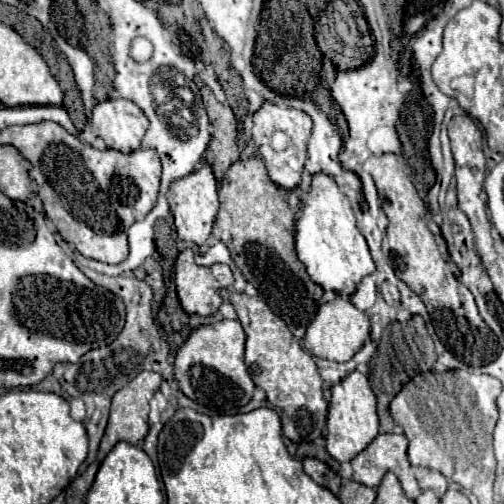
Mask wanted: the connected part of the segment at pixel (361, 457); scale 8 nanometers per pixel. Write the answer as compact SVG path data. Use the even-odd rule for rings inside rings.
M379 434L353 460L353 478L365 486L379 486L385 472L395 472L409 500L419 496L413 466L407 460L407 438L403 434Z

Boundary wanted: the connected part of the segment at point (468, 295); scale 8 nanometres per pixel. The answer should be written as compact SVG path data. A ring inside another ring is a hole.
M395 154L371 156L365 162L365 170L373 176L383 202L383 210L389 218L387 242L391 248L391 262L393 262L397 278L401 278L425 302L431 322L435 326L435 332L445 350L451 352L465 365L470 365L475 330L483 319L479 314L474 296L447 268L447 262L435 244L433 232L429 230L425 222L427 220L425 202L419 198L413 182L403 172L403 166ZM451 304L453 304L453 310L451 310Z

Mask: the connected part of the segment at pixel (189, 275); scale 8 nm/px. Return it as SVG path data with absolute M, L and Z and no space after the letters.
M185 248L175 260L177 296L187 314L211 316L223 302L219 288L229 288L233 274L225 264L199 266L193 256L193 250Z

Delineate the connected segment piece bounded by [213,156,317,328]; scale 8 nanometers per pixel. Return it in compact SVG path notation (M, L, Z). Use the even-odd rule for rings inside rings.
M261 158L237 160L221 180L221 208L215 218L213 236L231 252L241 274L259 290L261 298L289 326L309 326L315 318L317 302L313 298L317 284L311 282L305 266L295 254L295 218L301 208L299 190L285 190L269 176Z

